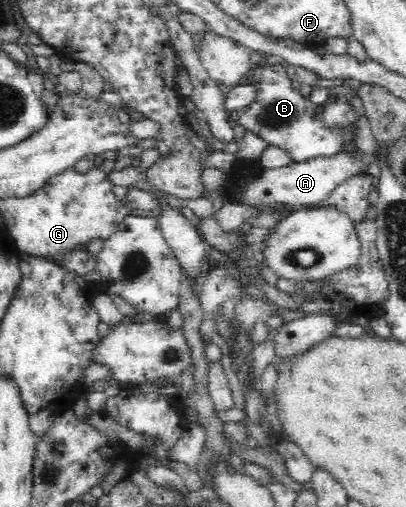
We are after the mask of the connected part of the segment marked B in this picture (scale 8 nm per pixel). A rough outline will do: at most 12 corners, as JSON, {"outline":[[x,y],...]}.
{"outline":[[262,62],[241,125],[295,163],[336,155],[320,105],[292,88],[282,62]]}

